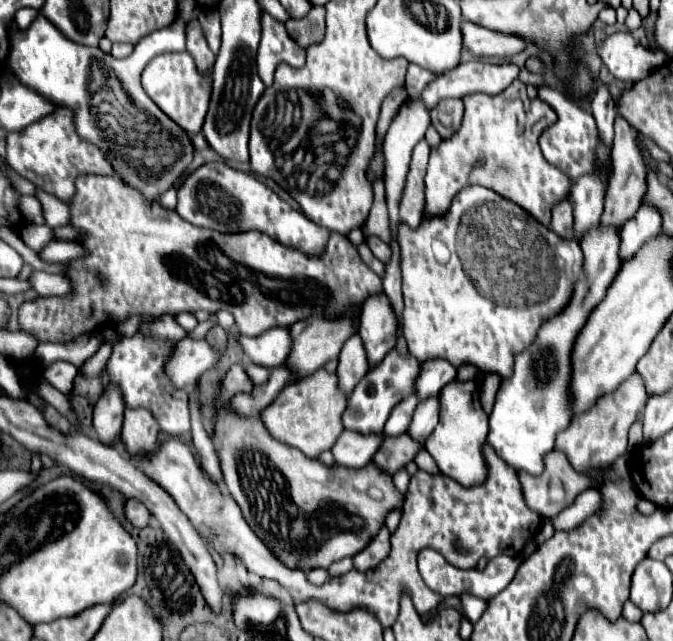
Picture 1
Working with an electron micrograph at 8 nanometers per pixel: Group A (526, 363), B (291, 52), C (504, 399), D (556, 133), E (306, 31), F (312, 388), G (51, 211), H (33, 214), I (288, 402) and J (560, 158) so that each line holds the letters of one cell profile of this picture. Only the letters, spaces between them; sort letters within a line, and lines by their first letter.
A C
B
D J
E
F I
G
H

